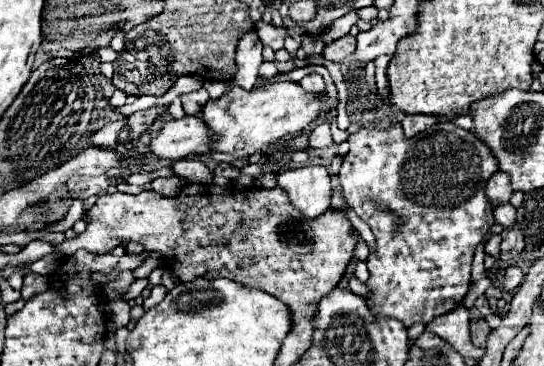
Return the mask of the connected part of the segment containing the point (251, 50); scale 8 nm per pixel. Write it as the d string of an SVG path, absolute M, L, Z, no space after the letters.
M246 32L236 48L236 64L238 72L234 76L234 84L242 86L244 90L252 90L258 80L258 68L262 64L262 42L254 32Z

